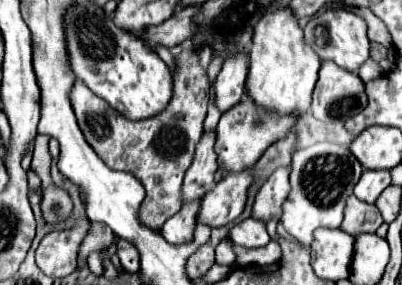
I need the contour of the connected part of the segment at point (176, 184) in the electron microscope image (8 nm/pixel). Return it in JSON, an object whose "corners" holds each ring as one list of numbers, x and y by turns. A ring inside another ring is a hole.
{"corners":[[184,49,176,59,174,95,168,107,156,117,144,121,128,121,106,105,106,101,96,97,82,81,76,81,72,87,70,101,86,141,92,141,92,149,106,165,118,165,120,171,130,171,144,183,146,199,142,201,142,223,154,227,154,231,160,231,162,225,180,211,180,187,202,137,202,123,210,99,208,91,210,83,206,71,198,61,198,53,190,49],[96,129,100,129,100,135]]}

